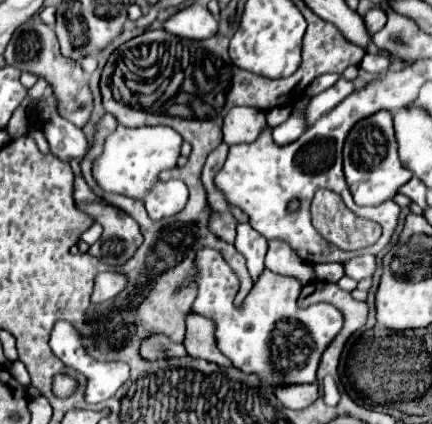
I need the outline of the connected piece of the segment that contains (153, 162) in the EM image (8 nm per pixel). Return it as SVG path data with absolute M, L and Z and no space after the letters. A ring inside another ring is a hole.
M119 126L105 142L103 154L95 160L93 174L99 186L107 192L117 192L141 200L153 220L161 220L183 210L187 202L187 186L165 186L159 180L163 170L175 168L181 148L181 136L167 126L143 126L143 128L125 128Z

